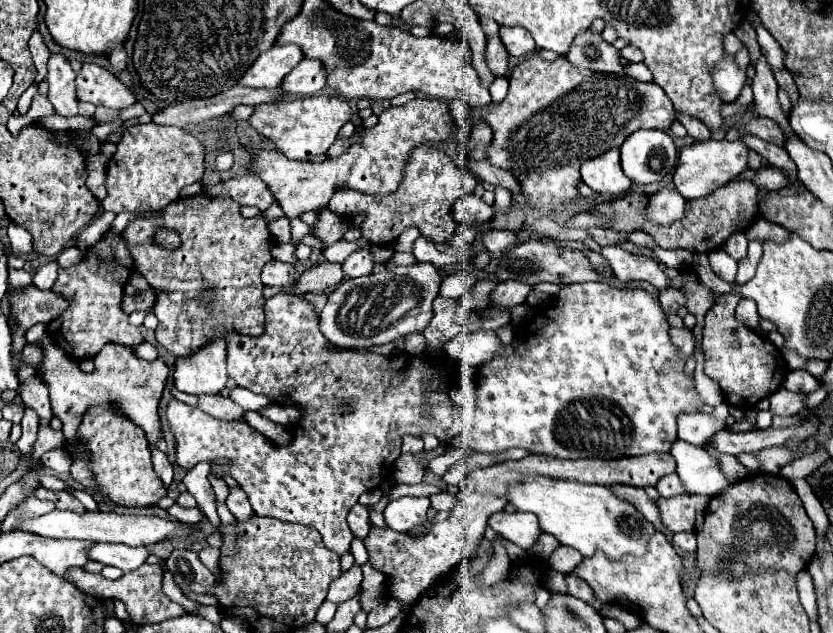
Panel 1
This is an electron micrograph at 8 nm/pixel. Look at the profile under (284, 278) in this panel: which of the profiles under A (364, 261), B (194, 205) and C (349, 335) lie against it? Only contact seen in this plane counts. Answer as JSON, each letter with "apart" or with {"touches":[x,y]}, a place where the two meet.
{"A":"apart","B":{"touches":[261,272]},"C":"apart"}

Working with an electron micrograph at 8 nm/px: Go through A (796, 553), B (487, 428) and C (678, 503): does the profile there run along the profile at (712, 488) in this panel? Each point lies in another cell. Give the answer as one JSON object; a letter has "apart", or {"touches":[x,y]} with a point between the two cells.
{"A":{"touches":[719,492]},"B":{"touches":[672,444]},"C":{"touches":[698,494]}}

